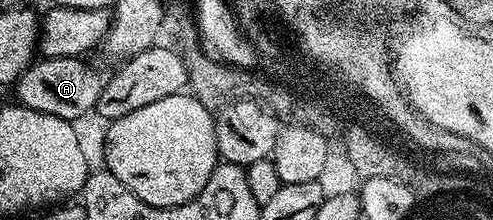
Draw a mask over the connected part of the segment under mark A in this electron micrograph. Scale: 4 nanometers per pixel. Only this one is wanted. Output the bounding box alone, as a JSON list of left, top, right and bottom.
[16,57,107,123]

